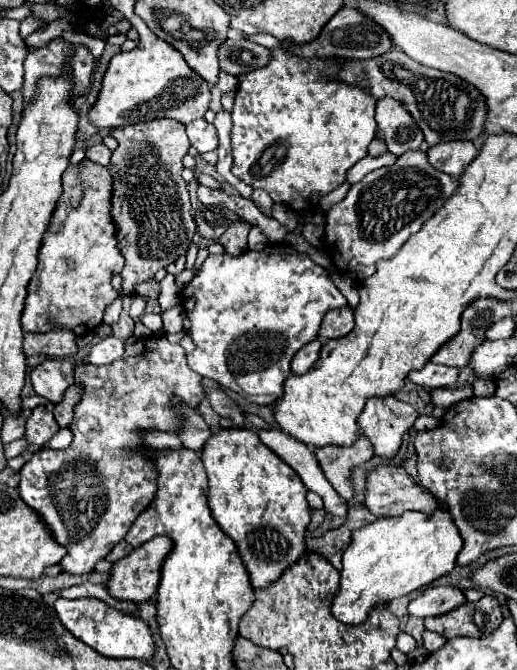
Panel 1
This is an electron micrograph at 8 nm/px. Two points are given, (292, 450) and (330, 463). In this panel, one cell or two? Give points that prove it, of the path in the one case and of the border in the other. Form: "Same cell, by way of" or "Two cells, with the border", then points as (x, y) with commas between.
Two cells, with the border (314, 448), (317, 461), (321, 469), (323, 469), (325, 477), (331, 482), (335, 491), (349, 503)

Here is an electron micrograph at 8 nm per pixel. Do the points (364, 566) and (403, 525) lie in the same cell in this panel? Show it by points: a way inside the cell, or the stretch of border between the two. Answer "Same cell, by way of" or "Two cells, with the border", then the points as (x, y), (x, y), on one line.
Same cell, by way of (383, 544)

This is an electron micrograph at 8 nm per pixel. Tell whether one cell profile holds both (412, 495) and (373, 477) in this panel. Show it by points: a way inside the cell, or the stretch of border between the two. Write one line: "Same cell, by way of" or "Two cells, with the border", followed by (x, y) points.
Same cell, by way of (407, 496), (387, 482)

